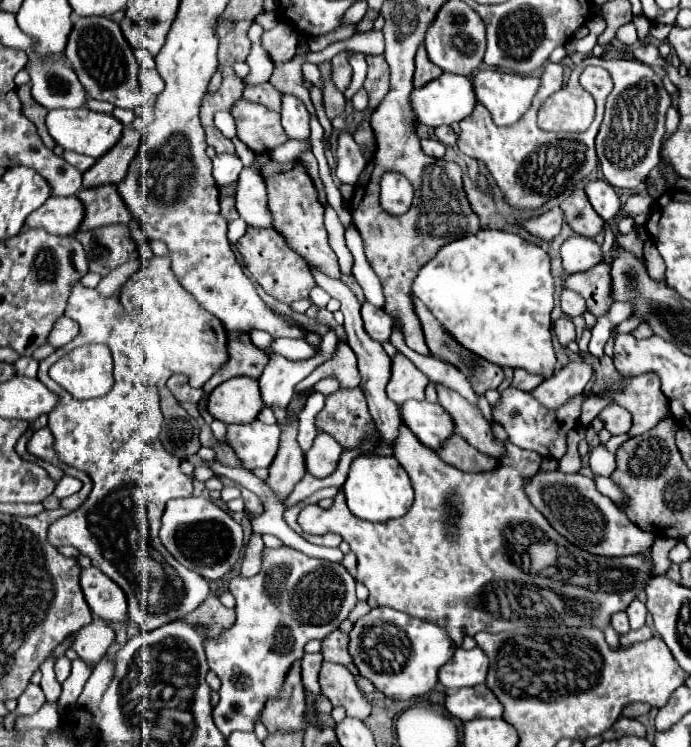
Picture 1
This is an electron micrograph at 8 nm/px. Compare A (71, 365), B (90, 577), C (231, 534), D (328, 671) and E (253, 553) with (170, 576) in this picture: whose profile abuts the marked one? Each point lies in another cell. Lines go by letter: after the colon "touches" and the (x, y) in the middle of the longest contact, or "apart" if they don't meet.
A: touches (70, 351)
B: touches (111, 579)
C: touches (169, 550)
D: apart
E: apart

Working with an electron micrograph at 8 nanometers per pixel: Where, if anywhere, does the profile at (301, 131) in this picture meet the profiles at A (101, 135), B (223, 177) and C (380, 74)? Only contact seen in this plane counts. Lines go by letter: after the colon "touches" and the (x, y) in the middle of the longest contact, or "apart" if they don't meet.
A: apart
B: apart
C: apart

